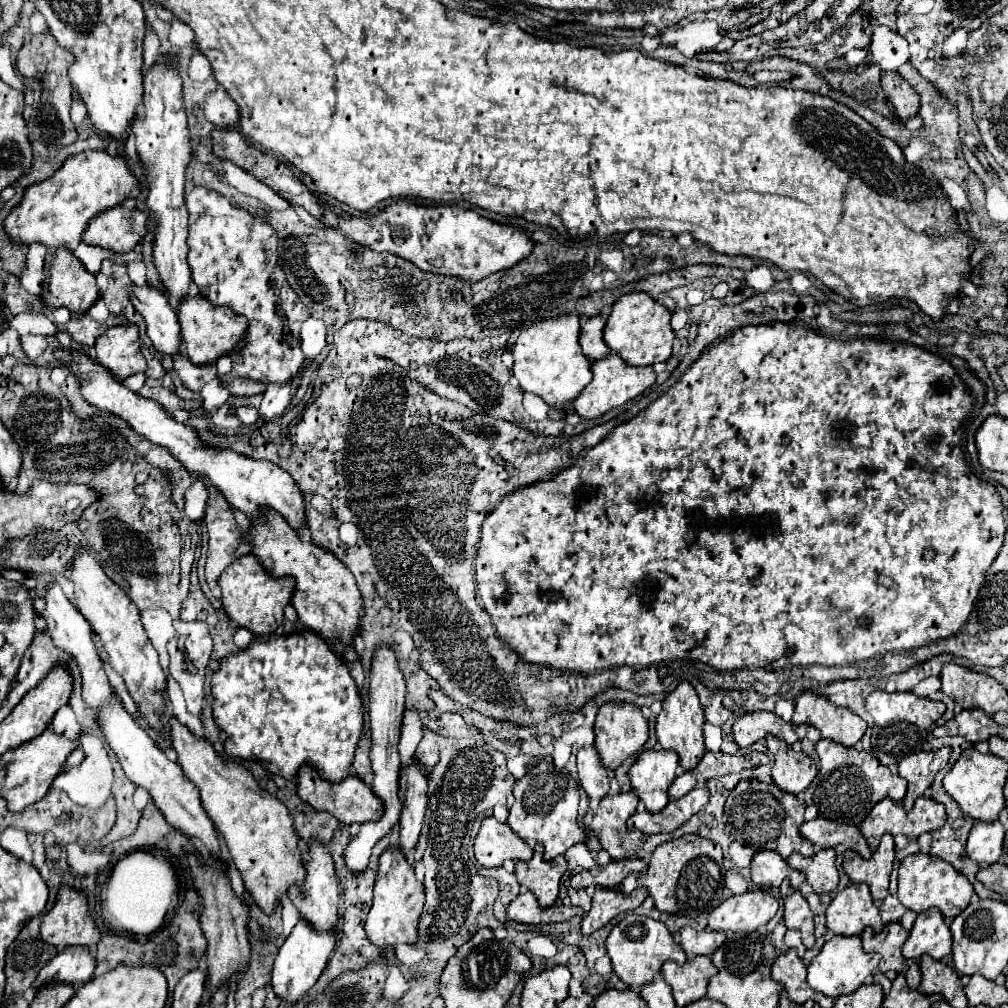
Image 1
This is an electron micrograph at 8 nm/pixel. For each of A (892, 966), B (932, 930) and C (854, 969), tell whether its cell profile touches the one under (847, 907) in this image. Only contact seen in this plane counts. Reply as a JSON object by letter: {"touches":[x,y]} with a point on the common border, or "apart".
{"A":{"touches":[878,932]},"B":"apart","C":{"touches":[845,935]}}

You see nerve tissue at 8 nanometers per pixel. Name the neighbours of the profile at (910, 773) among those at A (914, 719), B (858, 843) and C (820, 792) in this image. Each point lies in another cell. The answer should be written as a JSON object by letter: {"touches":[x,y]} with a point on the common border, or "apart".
{"A":{"touches":[907,756]},"B":"apart","C":{"touches":[906,786]}}

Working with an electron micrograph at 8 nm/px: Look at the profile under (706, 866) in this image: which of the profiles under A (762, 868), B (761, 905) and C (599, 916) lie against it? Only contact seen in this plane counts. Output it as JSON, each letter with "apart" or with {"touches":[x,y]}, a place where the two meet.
{"A":"apart","B":{"touches":[716,906]},"C":{"touches":[635,889]}}

